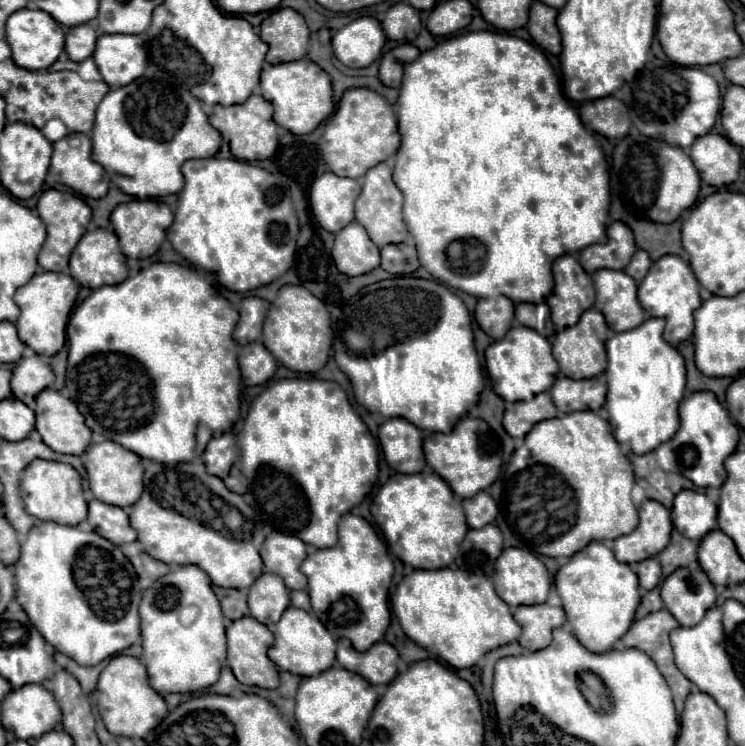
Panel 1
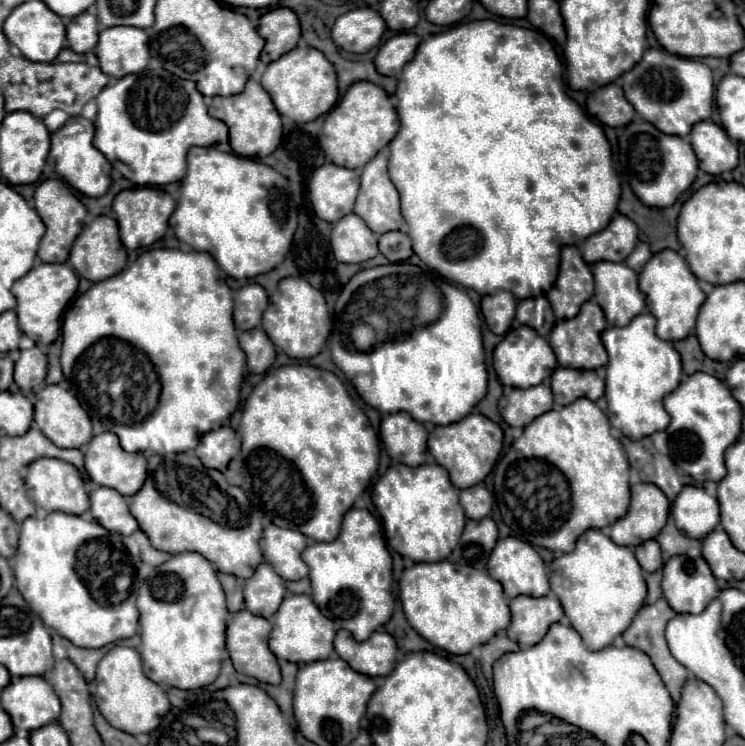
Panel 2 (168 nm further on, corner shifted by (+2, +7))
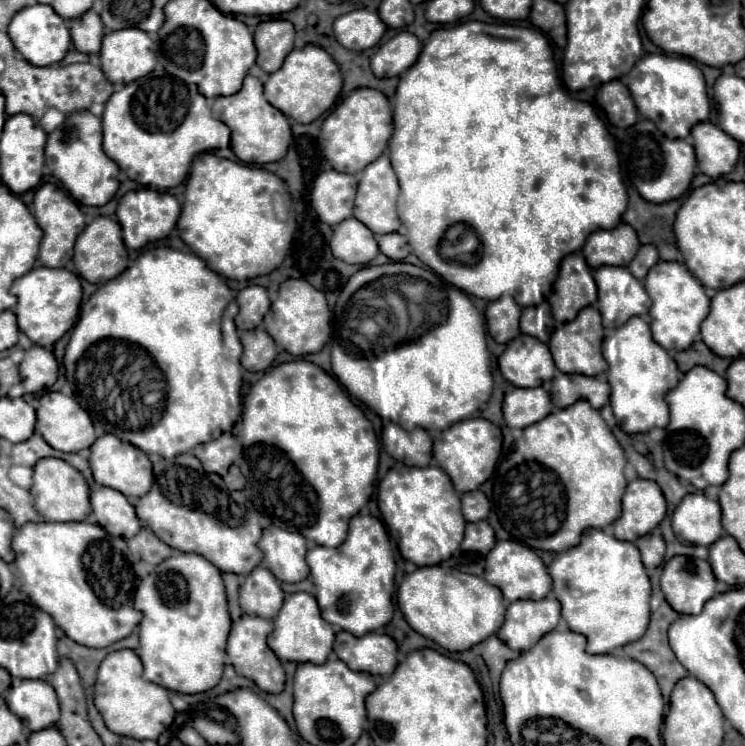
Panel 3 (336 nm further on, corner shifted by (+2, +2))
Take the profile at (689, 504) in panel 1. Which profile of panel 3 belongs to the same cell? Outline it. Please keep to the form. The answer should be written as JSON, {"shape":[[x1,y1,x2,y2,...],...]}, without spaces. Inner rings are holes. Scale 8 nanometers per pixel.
{"shape":[[689,493,673,513,673,531,677,539,693,545,711,545,721,537,721,507,701,493]]}

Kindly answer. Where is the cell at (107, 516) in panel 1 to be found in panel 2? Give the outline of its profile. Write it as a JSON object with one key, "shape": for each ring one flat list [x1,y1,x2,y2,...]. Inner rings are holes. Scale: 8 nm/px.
{"shape":[[97,488,89,494,89,498,91,498,93,518,109,532,119,532,119,534,127,536,139,528,137,520,131,516,131,512,127,508,125,496,121,496,117,490]]}

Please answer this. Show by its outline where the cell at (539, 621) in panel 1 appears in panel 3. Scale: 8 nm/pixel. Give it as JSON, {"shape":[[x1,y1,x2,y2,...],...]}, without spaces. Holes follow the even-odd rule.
{"shape":[[555,597,541,601,515,601,507,607,505,623,497,637,515,651,531,649,545,633,553,631,561,619,561,603]]}

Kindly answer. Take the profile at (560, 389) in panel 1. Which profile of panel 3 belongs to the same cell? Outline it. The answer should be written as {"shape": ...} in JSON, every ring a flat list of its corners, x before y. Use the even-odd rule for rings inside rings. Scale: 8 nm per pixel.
{"shape":[[557,373,551,387,553,405,563,409,579,399,593,401,597,403,597,409,601,409,605,403,609,403,609,383,587,375]]}

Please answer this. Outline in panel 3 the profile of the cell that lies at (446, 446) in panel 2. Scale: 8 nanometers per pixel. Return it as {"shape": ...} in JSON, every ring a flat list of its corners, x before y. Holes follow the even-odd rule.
{"shape":[[475,417,475,419,465,419,459,421,457,425,451,425,449,429,445,429,435,441,433,441,433,457,437,459,439,467,445,469,445,473,449,473,453,485,457,491,465,493,465,491,473,491,479,485,483,485,499,459,501,453,501,429,493,423,489,423,483,417]]}

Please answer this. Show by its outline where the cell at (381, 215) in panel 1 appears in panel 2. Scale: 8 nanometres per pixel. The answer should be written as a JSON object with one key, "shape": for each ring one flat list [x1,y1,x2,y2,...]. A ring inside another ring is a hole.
{"shape":[[379,152,363,166,361,188,353,212,369,224,375,234,401,230,403,216,399,210,399,192,387,174,387,156]]}

